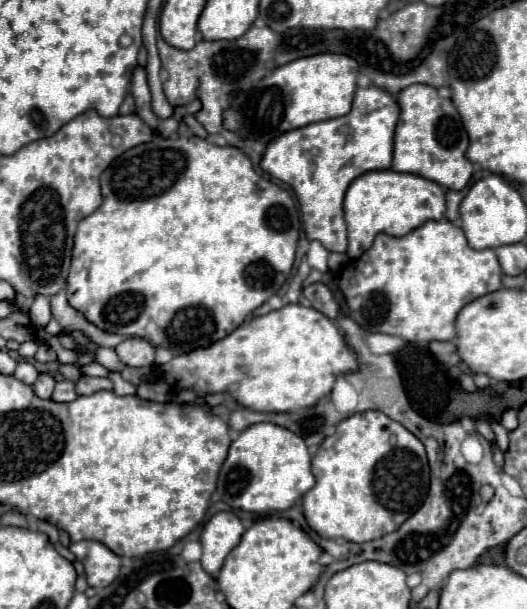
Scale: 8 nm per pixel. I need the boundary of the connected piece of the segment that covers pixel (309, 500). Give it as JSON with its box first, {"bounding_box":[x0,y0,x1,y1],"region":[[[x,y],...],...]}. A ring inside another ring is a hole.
{"bounding_box":[302,411,428,543],"region":[[[366,411],[346,417],[336,425],[336,433],[326,437],[312,457],[316,485],[302,497],[308,525],[324,539],[346,539],[354,543],[374,541],[396,531],[418,507],[428,493],[428,461],[424,445],[404,425],[392,421],[380,411]]]}

